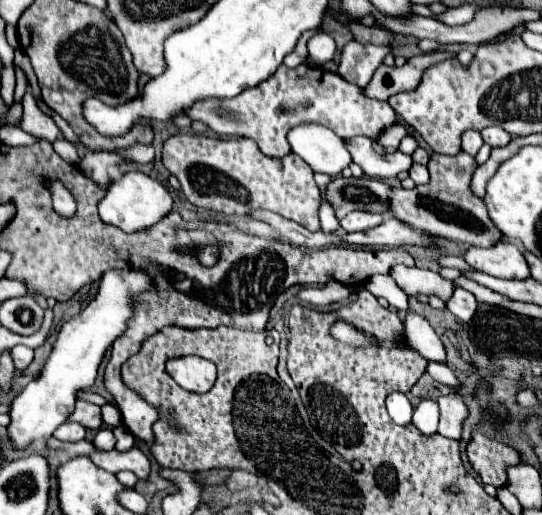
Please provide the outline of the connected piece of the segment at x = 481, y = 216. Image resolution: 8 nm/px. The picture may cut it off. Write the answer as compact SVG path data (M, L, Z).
M464 151L454 157L436 153L430 157L428 169L430 169L430 183L416 185L410 191L402 187L392 187L392 193L388 197L390 213L402 223L408 223L414 229L426 231L436 237L444 237L444 239L452 239L452 241L460 241L460 243L476 245L476 247L494 245L496 239L502 237L502 233L488 219L484 201L476 199L472 191L468 191L468 179L472 177L472 171L476 169L474 157L466 155Z

